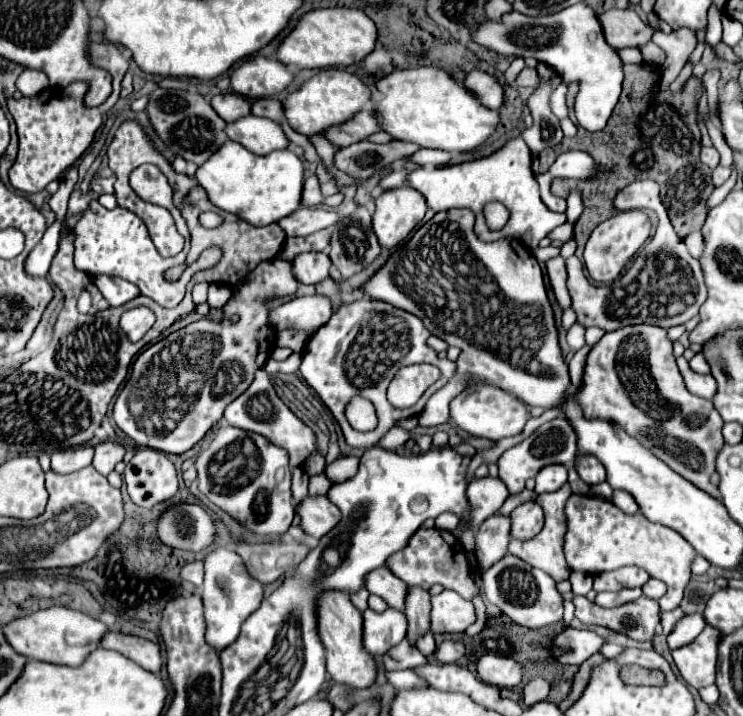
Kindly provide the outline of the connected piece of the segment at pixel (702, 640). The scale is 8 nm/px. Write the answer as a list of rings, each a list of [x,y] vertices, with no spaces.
[[[706,625],[706,629],[692,643],[672,651],[674,663],[688,685],[696,689],[714,685],[718,643],[722,637],[720,629]]]

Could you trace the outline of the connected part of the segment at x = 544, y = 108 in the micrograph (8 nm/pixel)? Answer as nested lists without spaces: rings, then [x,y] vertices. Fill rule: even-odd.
[[[540,63],[536,71],[542,77],[542,85],[530,95],[530,99],[526,103],[532,111],[534,125],[522,133],[522,139],[530,147],[532,155],[540,155],[540,151],[544,151],[546,147],[560,145],[560,141],[564,137],[558,117],[554,117],[548,109],[548,99],[550,99],[550,93],[552,93],[550,77],[554,75],[554,69]]]

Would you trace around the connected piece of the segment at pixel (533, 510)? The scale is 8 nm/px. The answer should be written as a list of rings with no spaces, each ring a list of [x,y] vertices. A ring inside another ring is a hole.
[[[536,501],[522,503],[512,511],[512,535],[518,539],[530,539],[542,531],[544,511]]]

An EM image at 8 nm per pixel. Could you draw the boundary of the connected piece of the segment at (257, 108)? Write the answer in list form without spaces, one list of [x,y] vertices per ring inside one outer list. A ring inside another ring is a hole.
[[[270,97],[270,99],[258,99],[252,103],[252,115],[256,117],[266,117],[266,119],[272,119],[276,123],[282,123],[286,121],[286,115],[284,115],[284,105],[282,101]]]

